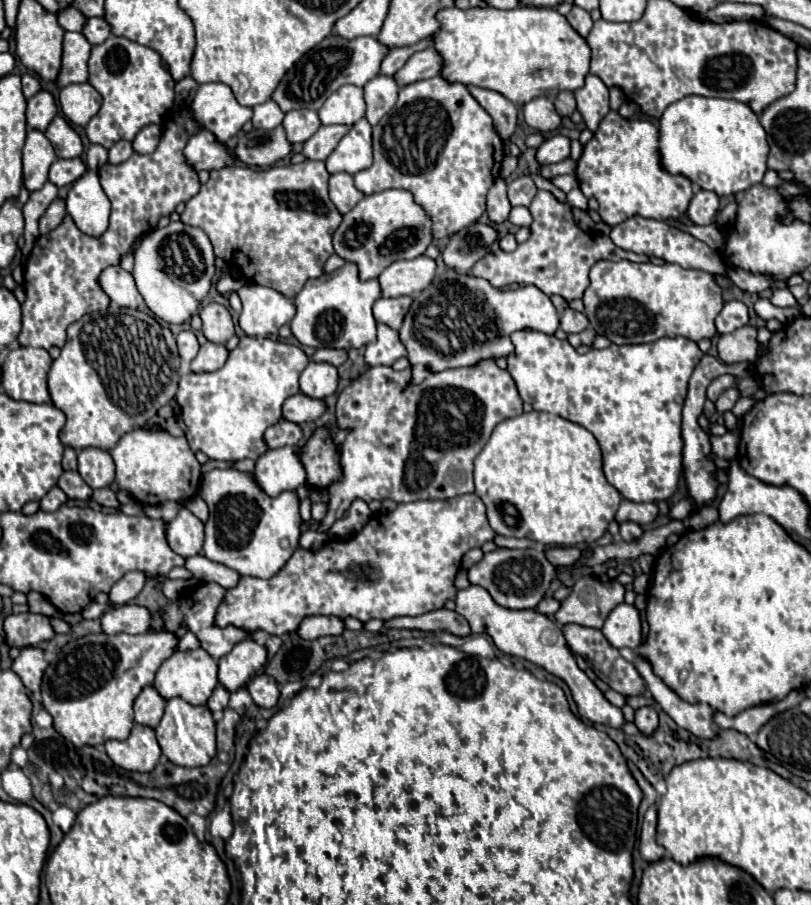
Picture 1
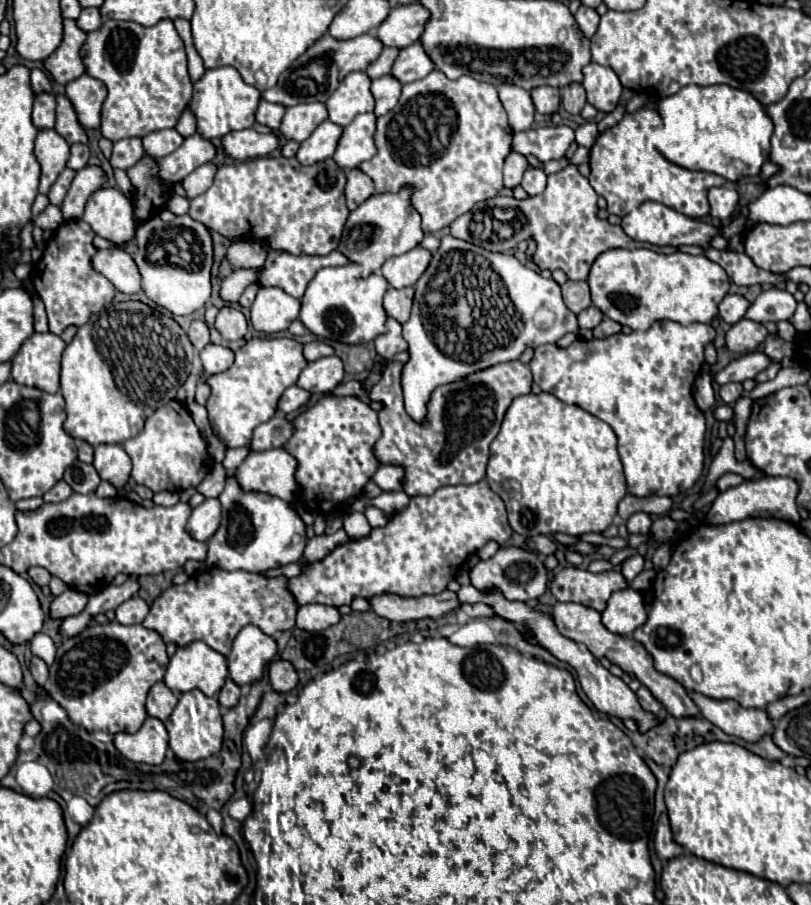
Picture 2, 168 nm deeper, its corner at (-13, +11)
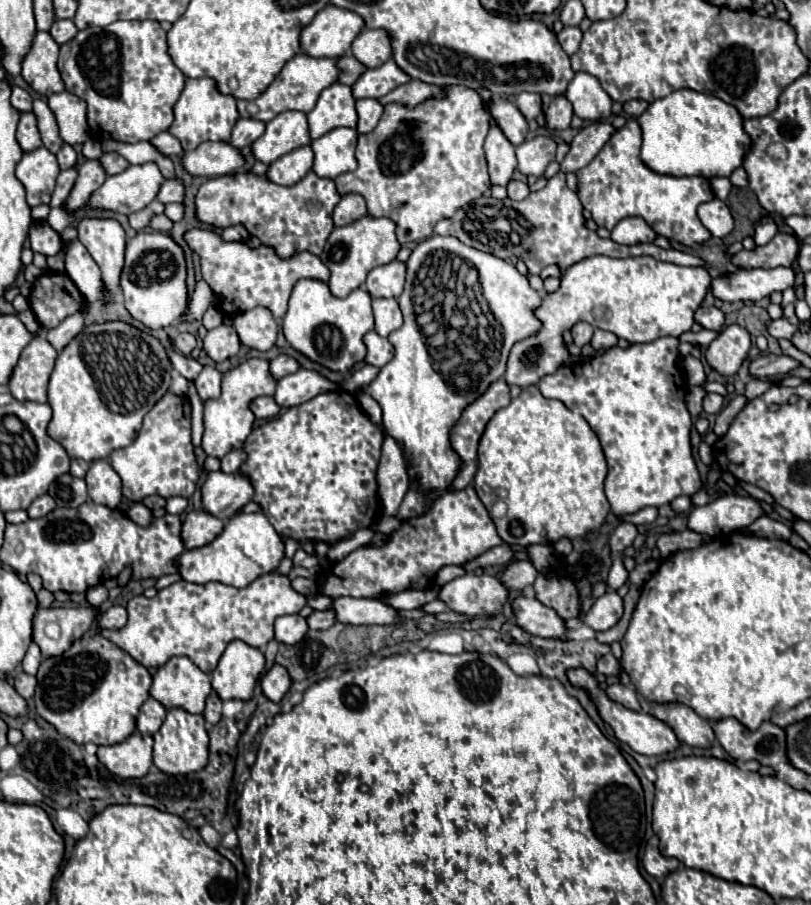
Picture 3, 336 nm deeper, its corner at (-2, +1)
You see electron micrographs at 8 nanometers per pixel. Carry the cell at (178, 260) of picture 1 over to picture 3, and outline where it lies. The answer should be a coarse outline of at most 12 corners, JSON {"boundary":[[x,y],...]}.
{"boundary":[[164,233],[126,243],[124,305],[150,329],[188,301],[182,249]]}

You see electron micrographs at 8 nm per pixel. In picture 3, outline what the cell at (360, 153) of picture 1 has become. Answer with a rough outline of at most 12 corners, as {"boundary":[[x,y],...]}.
{"boundary":[[338,127],[310,143],[312,171],[336,179],[354,171],[356,129]]}

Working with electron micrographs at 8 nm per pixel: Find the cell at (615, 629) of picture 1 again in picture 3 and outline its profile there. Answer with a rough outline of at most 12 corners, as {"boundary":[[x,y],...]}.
{"boundary":[[616,591],[600,595],[584,625],[606,631],[622,617]]}

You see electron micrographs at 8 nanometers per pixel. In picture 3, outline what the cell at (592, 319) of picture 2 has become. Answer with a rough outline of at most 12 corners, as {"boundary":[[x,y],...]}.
{"boundary":[[576,323],[572,337],[578,347],[588,345],[594,327]]}

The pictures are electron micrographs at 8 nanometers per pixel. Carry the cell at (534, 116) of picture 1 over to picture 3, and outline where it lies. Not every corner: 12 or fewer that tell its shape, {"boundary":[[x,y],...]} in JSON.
{"boundary":[[520,93],[516,105],[528,121],[542,111],[538,93]]}

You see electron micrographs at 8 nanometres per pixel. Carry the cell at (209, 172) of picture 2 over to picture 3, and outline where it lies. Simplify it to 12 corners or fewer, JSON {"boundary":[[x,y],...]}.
{"boundary":[[180,179],[164,181],[156,193],[160,203],[184,201]]}

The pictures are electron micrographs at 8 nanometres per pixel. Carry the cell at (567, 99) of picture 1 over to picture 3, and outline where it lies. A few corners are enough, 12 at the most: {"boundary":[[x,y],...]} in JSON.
{"boundary":[[560,95],[546,109],[546,127],[570,127],[572,103]]}

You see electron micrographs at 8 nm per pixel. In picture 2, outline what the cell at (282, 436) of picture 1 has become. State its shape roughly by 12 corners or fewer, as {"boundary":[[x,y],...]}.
{"boundary":[[275,415],[253,431],[251,449],[283,447],[293,421]]}

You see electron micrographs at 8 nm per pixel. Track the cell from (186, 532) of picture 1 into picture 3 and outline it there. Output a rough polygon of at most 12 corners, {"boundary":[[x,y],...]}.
{"boundary":[[204,511],[188,513],[182,525],[186,549],[212,543],[224,523]]}

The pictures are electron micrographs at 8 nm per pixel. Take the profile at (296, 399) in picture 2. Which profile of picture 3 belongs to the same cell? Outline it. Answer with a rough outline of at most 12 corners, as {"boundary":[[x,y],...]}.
{"boundary":[[256,397],[250,409],[258,419],[272,419],[280,413],[274,397]]}

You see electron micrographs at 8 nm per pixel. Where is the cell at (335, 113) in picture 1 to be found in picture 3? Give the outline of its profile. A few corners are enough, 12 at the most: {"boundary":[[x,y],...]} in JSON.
{"boundary":[[334,83],[308,113],[310,137],[356,127],[350,87]]}

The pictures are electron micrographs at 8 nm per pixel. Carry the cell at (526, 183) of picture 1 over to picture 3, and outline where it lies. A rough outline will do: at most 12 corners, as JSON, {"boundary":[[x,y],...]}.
{"boundary":[[522,181],[508,183],[510,199],[526,199],[528,185]]}

